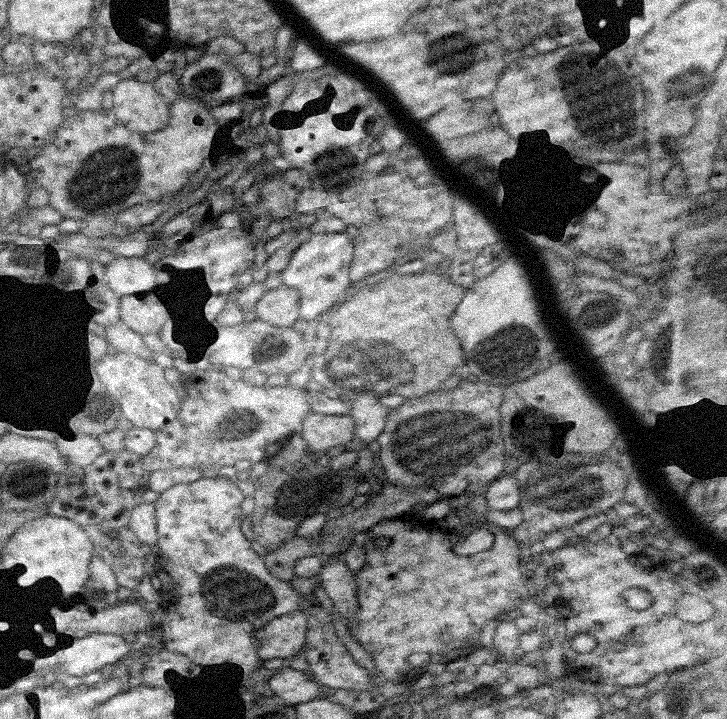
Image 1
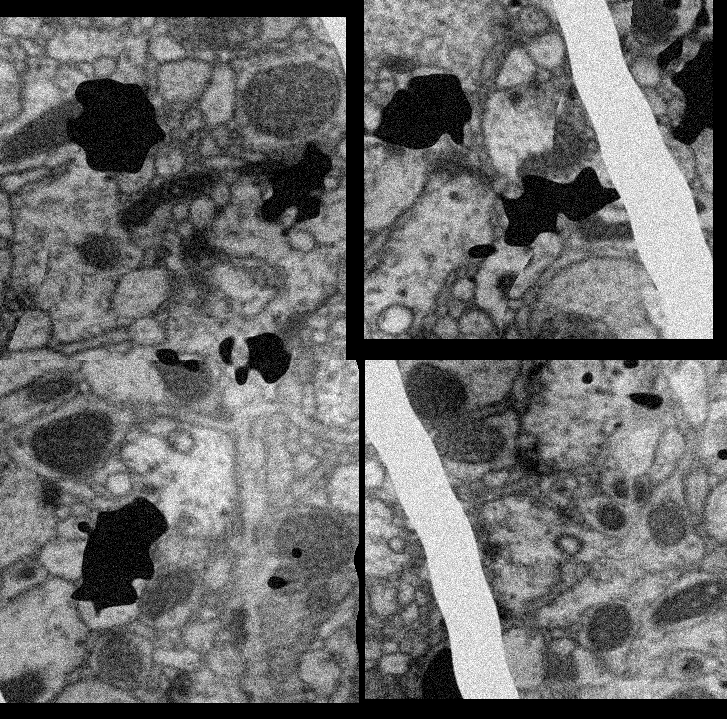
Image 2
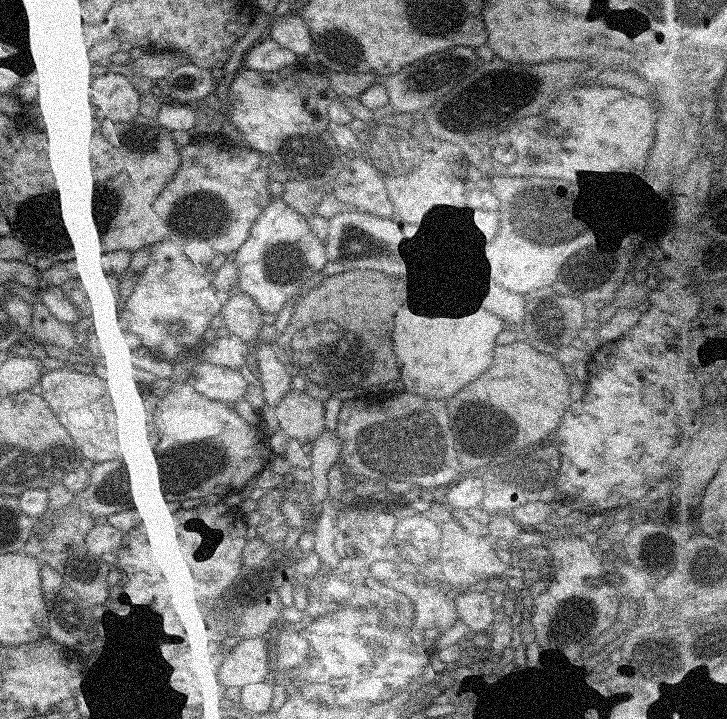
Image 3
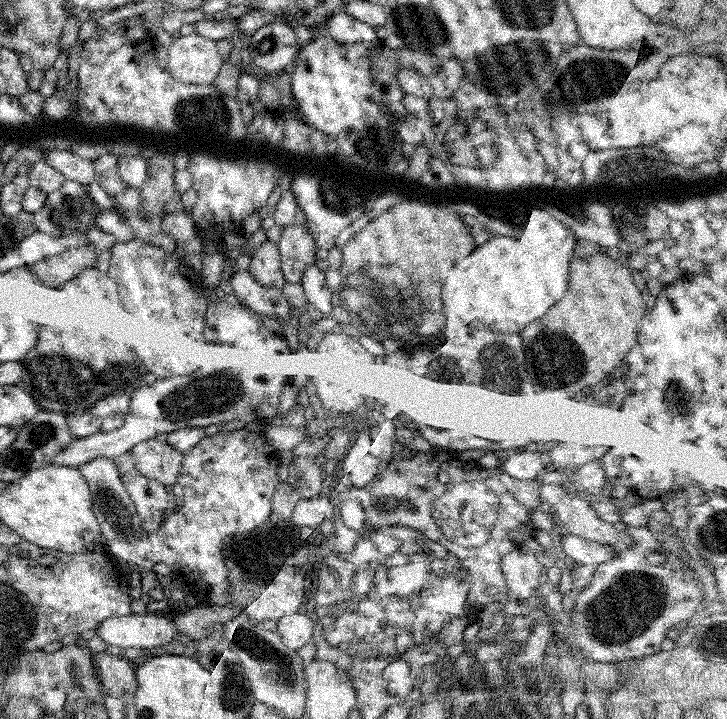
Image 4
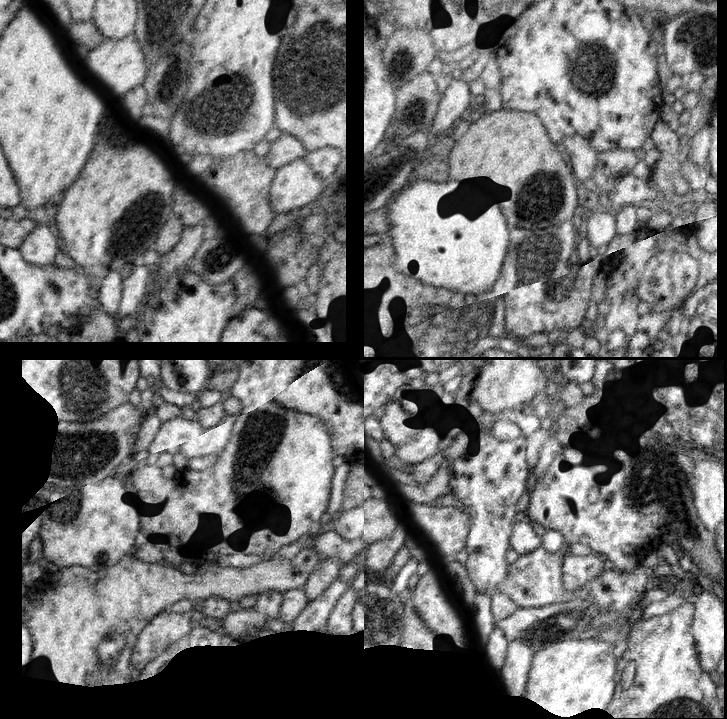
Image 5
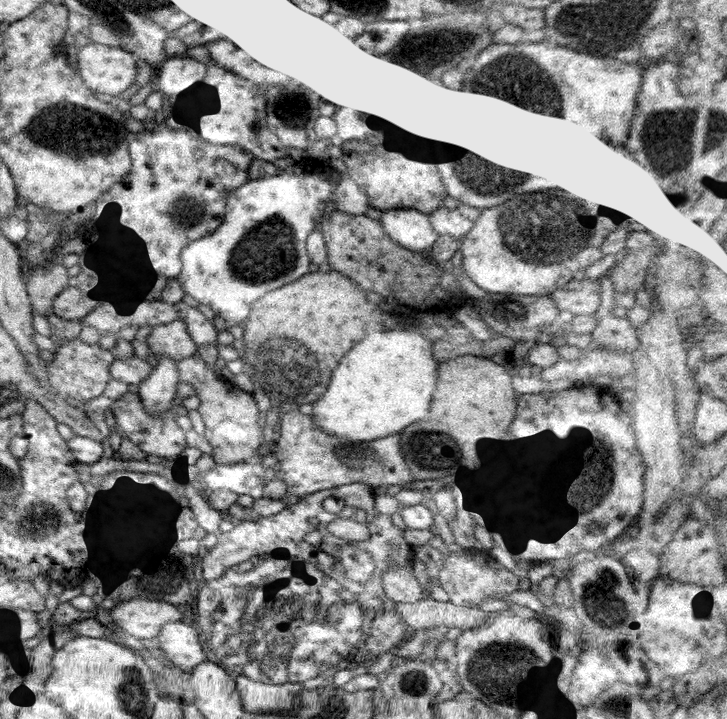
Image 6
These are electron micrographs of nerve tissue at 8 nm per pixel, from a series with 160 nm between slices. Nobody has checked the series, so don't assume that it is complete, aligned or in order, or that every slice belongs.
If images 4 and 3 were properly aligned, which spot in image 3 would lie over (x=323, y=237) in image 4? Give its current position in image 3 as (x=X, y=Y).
(x=265, y=307)

